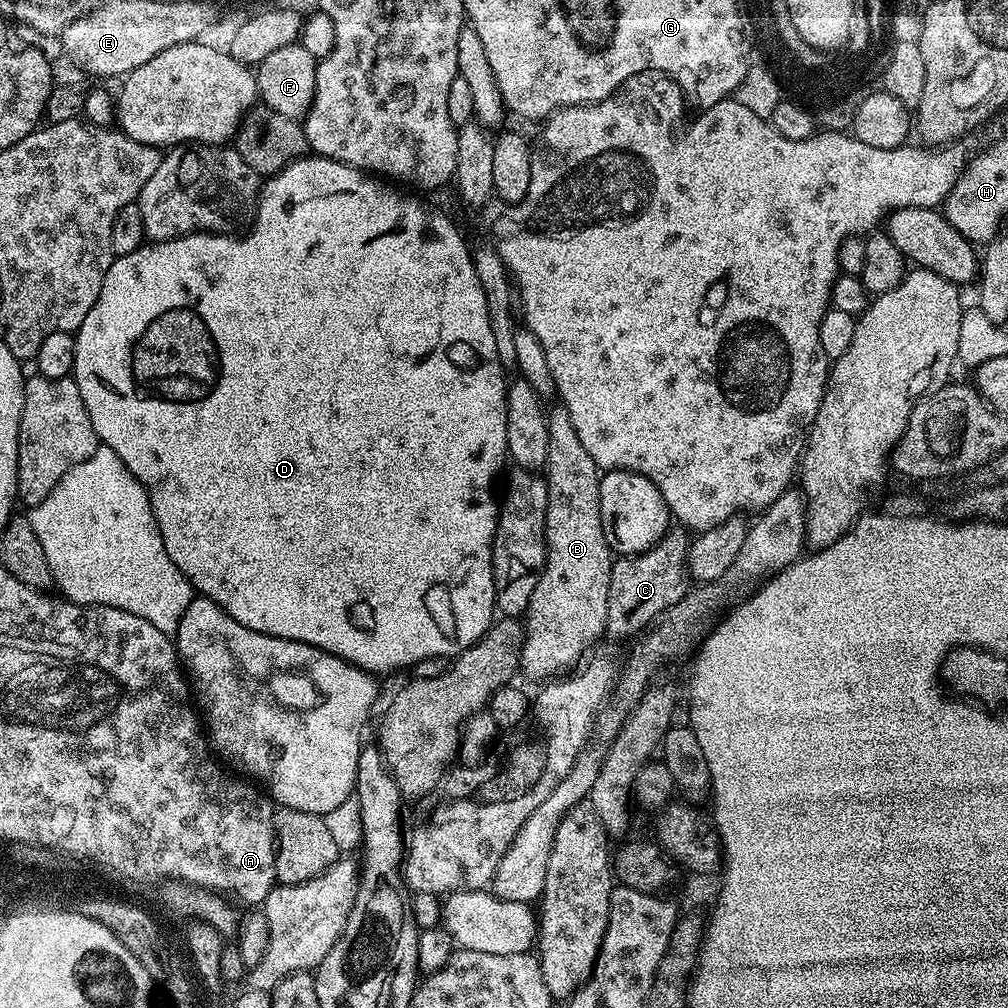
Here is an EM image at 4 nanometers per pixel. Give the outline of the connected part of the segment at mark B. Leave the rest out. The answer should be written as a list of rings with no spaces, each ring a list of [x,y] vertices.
[[[563,406],[547,413],[550,450],[546,465],[546,483],[548,485],[548,509],[546,510],[546,542],[548,559],[539,573],[534,590],[526,597],[528,613],[522,619],[525,631],[524,642],[520,645],[521,673],[525,672],[532,680],[547,682],[559,678],[569,670],[575,669],[585,659],[588,647],[599,636],[605,635],[607,626],[607,595],[609,593],[610,574],[614,563],[614,553],[608,547],[606,534],[602,530],[600,513],[601,469],[596,467],[594,458],[586,454],[586,446],[578,438],[578,430],[570,420],[570,414]]]

